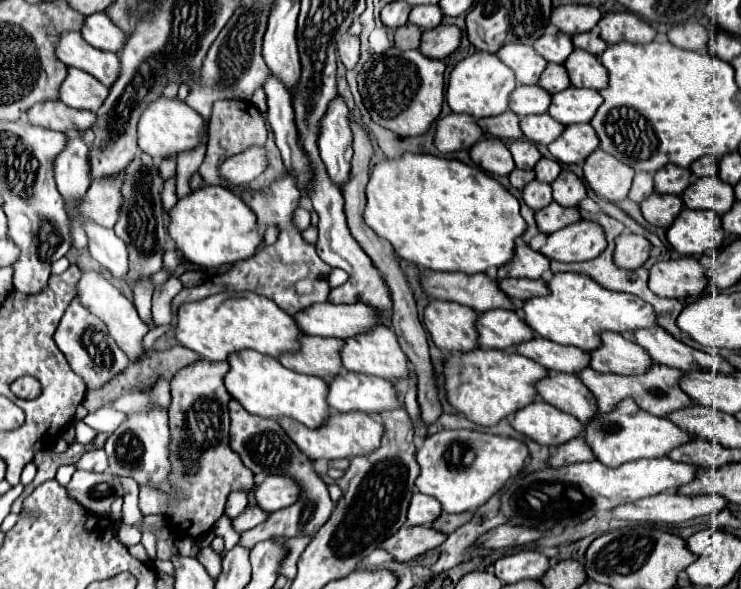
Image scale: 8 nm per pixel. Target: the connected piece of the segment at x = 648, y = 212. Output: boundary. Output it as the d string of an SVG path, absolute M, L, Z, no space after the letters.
M652 193L650 197L646 197L640 203L640 211L644 215L644 219L650 225L656 227L664 227L668 229L672 225L672 221L676 219L676 215L684 209L684 203L678 195L660 195L660 193Z

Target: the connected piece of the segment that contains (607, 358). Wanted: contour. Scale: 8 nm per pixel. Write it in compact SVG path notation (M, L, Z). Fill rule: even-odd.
M604 333L602 347L590 353L590 367L598 373L640 375L654 365L654 359L636 341L620 333Z

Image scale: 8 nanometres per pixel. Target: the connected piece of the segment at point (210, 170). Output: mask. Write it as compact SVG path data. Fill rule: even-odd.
M230 100L230 105L214 105L212 107L212 115L210 115L210 123L208 123L208 151L206 151L206 159L200 165L200 175L208 185L224 185L224 187L232 187L238 193L244 193L244 189L250 189L248 185L230 185L228 181L224 181L218 173L220 163L226 161L232 155L242 153L244 149L248 149L250 145L264 145L266 143L266 121L260 115L260 111L250 101L234 101Z

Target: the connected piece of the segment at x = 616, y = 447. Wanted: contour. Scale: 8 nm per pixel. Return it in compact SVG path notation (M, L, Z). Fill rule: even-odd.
M632 399L622 401L612 413L598 413L586 425L584 437L596 459L608 467L618 467L626 461L636 461L642 457L666 457L676 445L686 445L690 439L694 439L688 431L682 431L670 419L642 411Z

